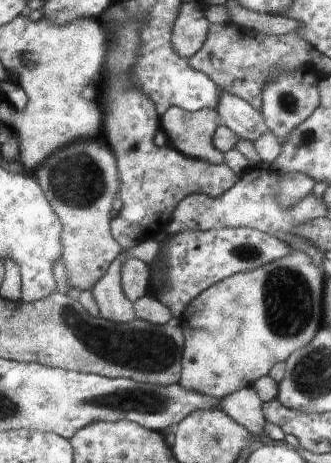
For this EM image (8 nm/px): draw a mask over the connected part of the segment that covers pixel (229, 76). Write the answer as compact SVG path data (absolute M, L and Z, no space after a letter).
M233 23L210 24L209 30L203 48L189 58L192 68L206 73L220 90L239 96L259 111L263 86L272 80L274 73L296 70L311 61L309 48L313 47L297 32L276 36Z

